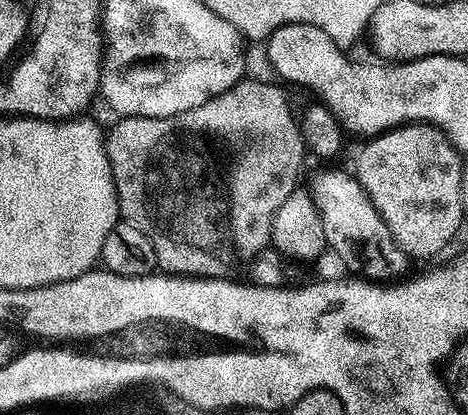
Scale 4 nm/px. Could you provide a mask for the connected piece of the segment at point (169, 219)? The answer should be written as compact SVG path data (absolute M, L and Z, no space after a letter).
M243 78L224 90L224 94L175 116L123 116L115 119L110 132L108 128L105 133L104 145L118 195L119 217L125 223L136 226L136 230L147 238L154 238L154 230L184 230L184 226L194 226L198 222L228 224L228 228L236 228L238 244L242 240L242 248L210 248L198 250L198 254L212 270L224 268L227 278L237 277L241 268L242 271L249 269L270 244L276 210L280 210L280 206L284 206L284 198L299 187L298 175L308 157L306 138L302 135L303 125L299 118L294 117L294 108L281 88L283 85L278 84Z

